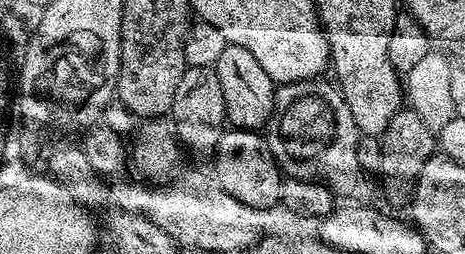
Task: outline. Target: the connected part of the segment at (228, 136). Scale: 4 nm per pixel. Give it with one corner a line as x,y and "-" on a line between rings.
224,130
213,152
214,159
213,178
221,190
229,193
229,197
237,197
241,205
260,209
280,206
281,185
285,176
276,165
273,153
267,148
266,138
259,131

